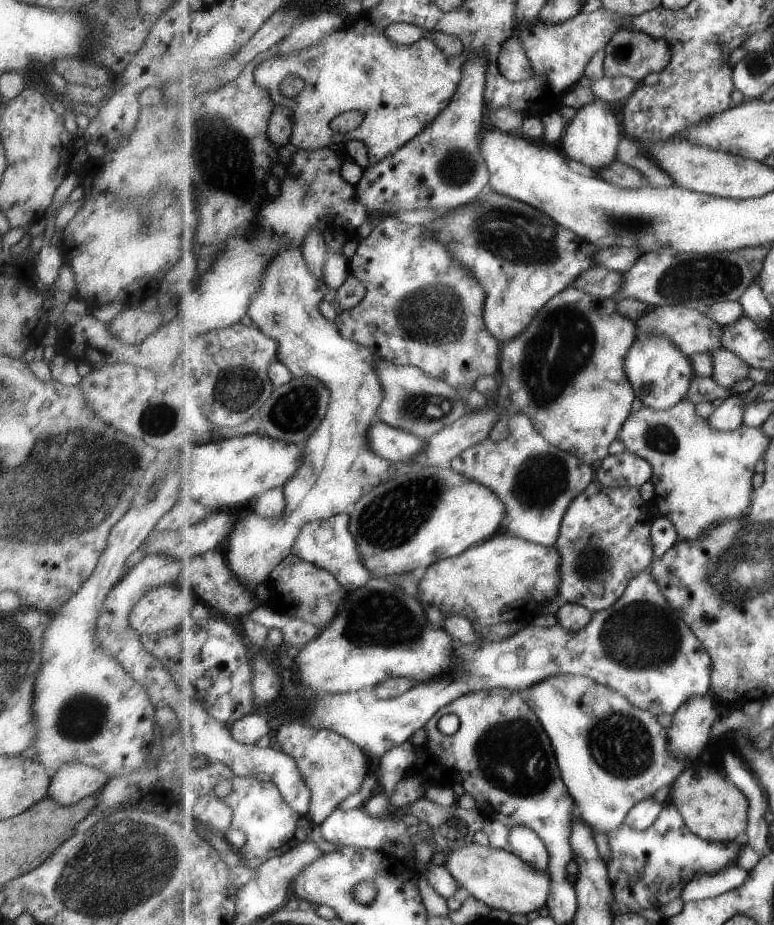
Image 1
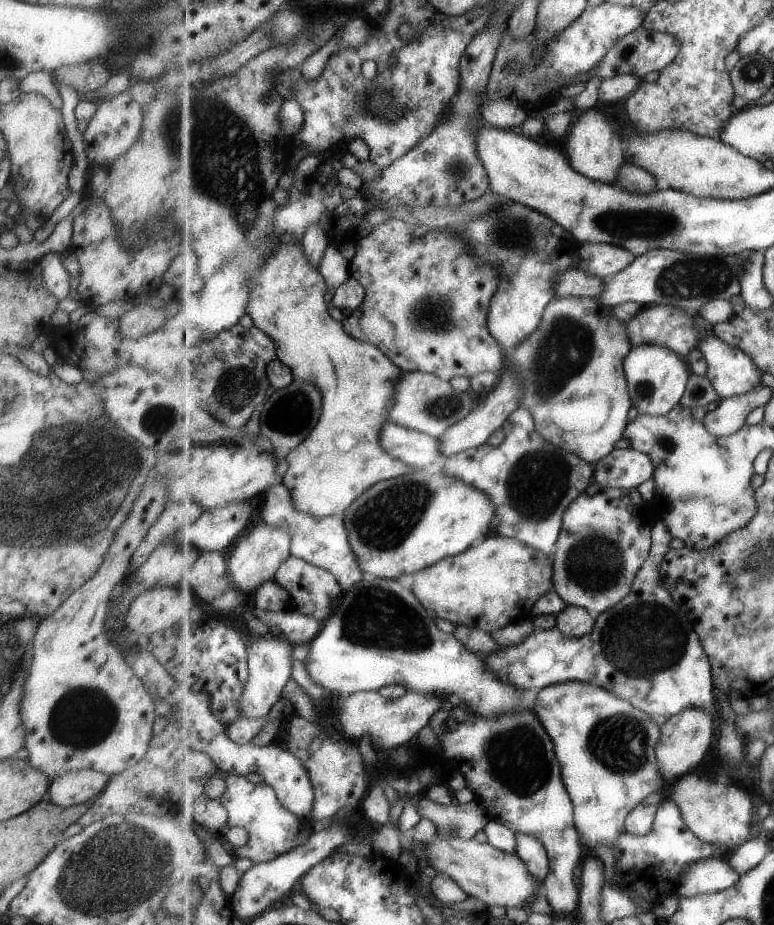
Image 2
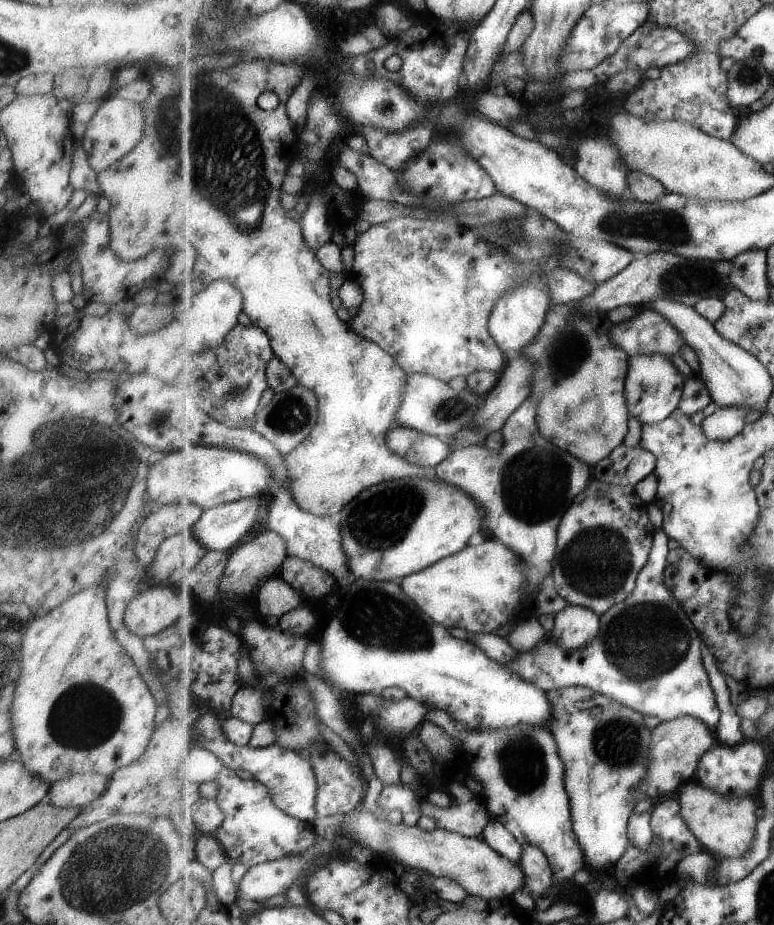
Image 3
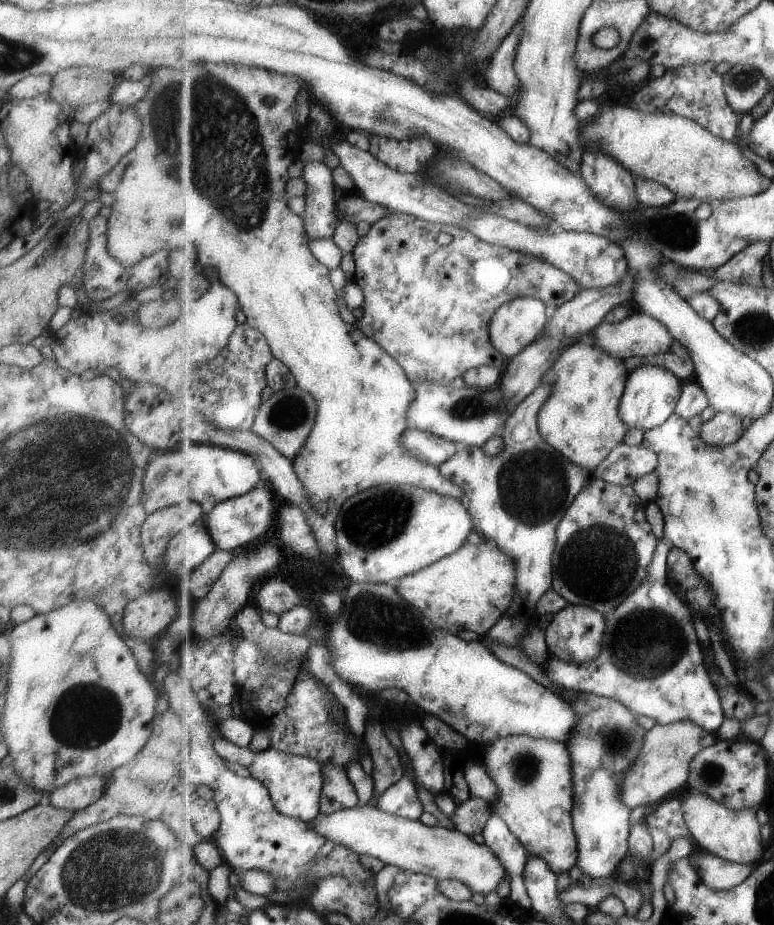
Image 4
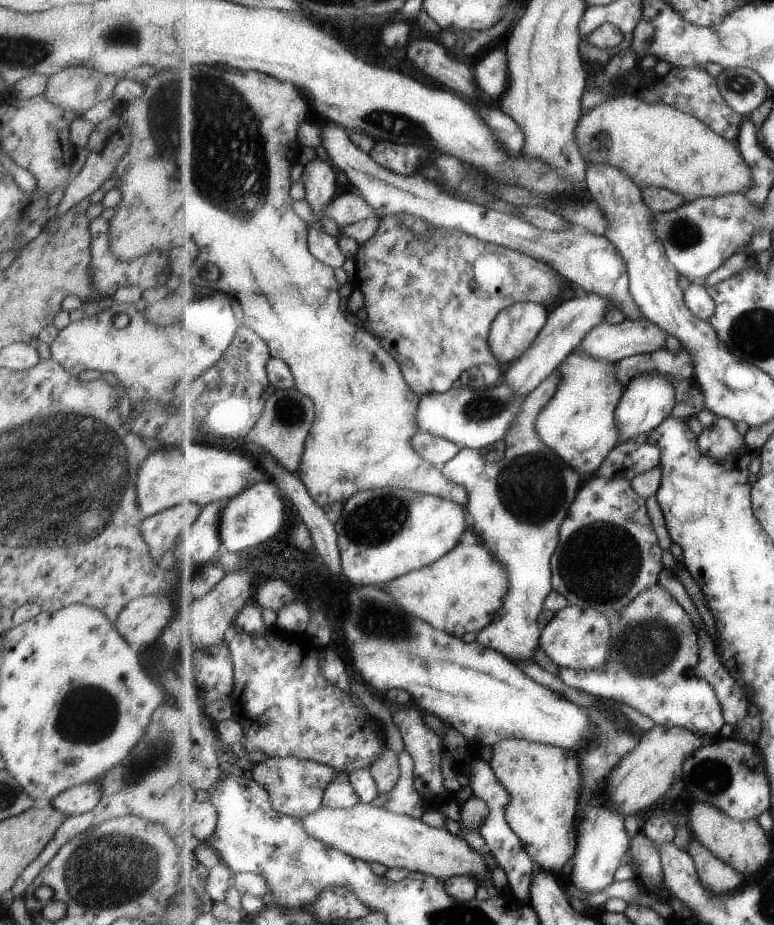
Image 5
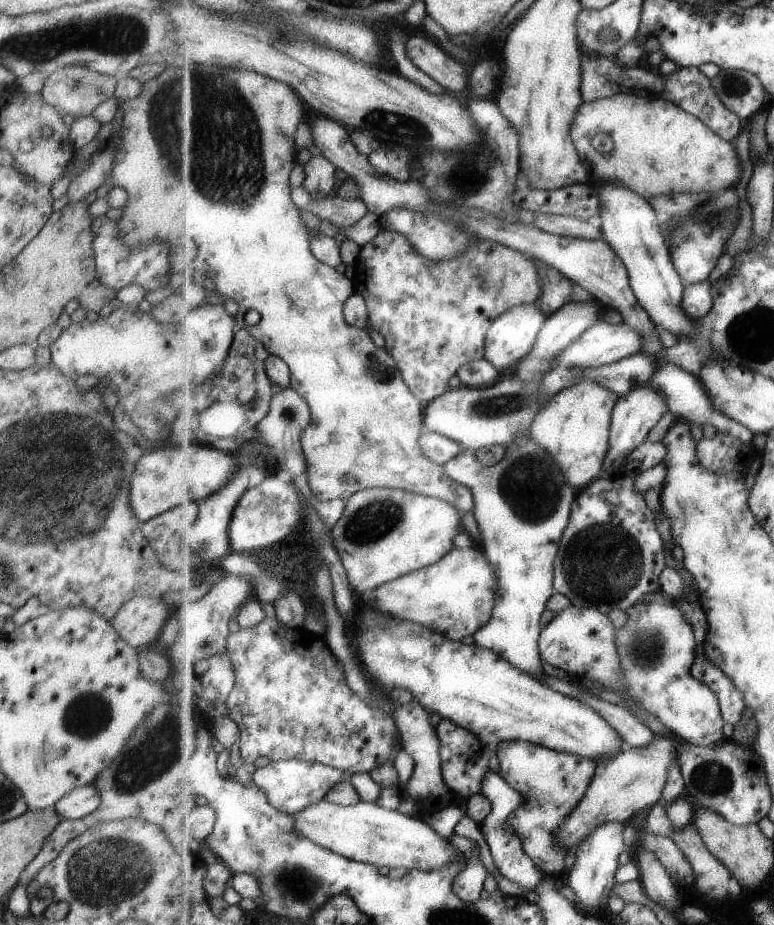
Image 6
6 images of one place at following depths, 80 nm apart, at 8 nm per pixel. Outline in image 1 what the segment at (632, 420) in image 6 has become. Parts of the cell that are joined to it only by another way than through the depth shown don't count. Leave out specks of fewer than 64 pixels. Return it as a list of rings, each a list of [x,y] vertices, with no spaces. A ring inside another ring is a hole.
[[[667,333],[636,337],[626,356],[625,370],[643,406],[661,410],[673,408],[685,399],[695,378],[692,360]]]

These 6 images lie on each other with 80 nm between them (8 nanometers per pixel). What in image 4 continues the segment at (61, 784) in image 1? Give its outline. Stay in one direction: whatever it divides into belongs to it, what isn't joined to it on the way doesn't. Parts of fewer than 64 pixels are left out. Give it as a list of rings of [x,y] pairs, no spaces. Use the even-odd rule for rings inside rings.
[[[99,776],[77,778],[69,784],[55,788],[49,793],[50,804],[56,809],[68,810],[73,813],[83,810],[101,798],[104,792],[105,779]]]

